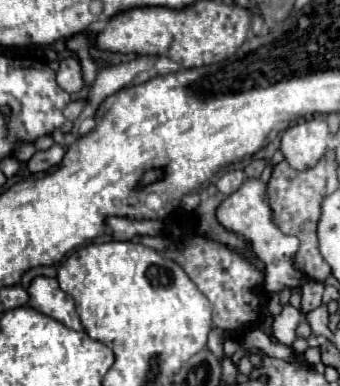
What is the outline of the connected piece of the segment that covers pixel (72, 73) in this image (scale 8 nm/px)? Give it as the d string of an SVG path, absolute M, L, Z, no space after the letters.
M63 58L59 62L59 70L57 70L57 84L73 94L79 92L83 88L83 78L81 78L81 64L77 58Z

